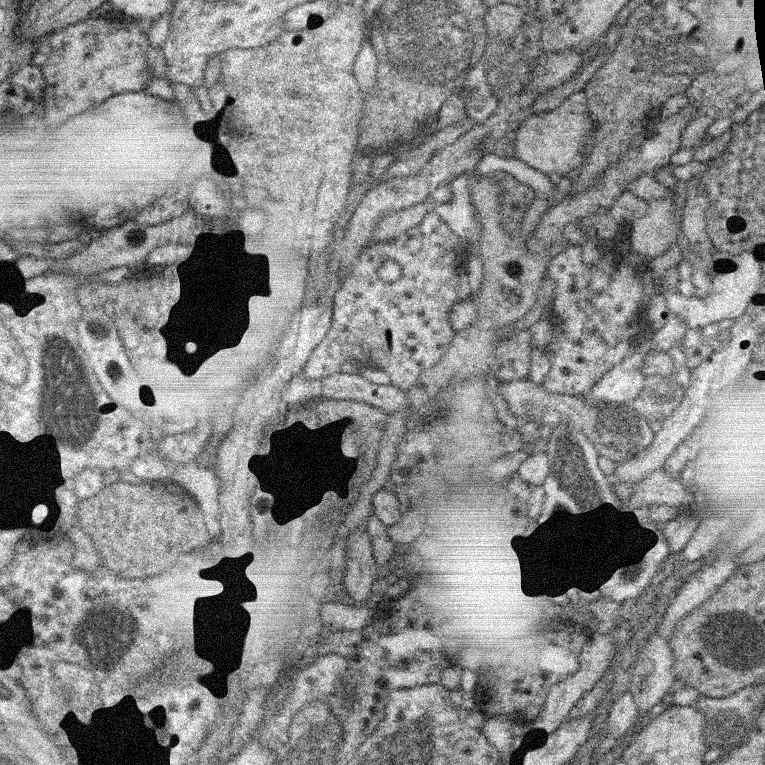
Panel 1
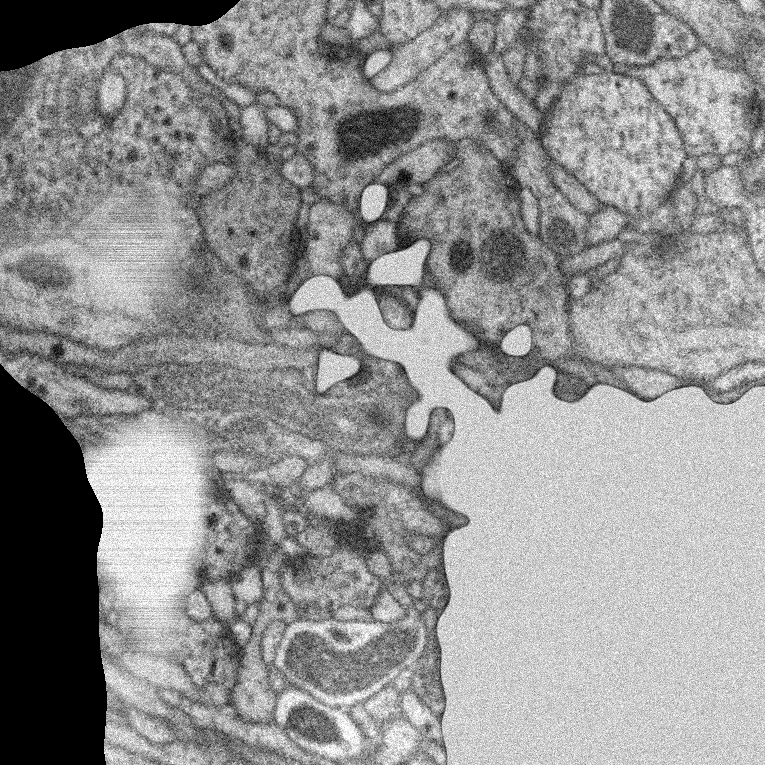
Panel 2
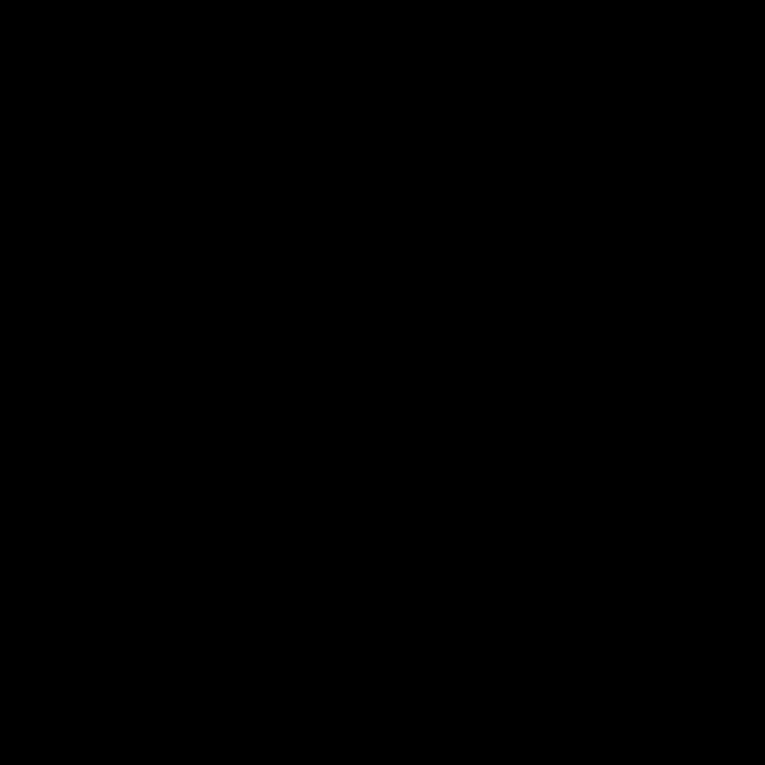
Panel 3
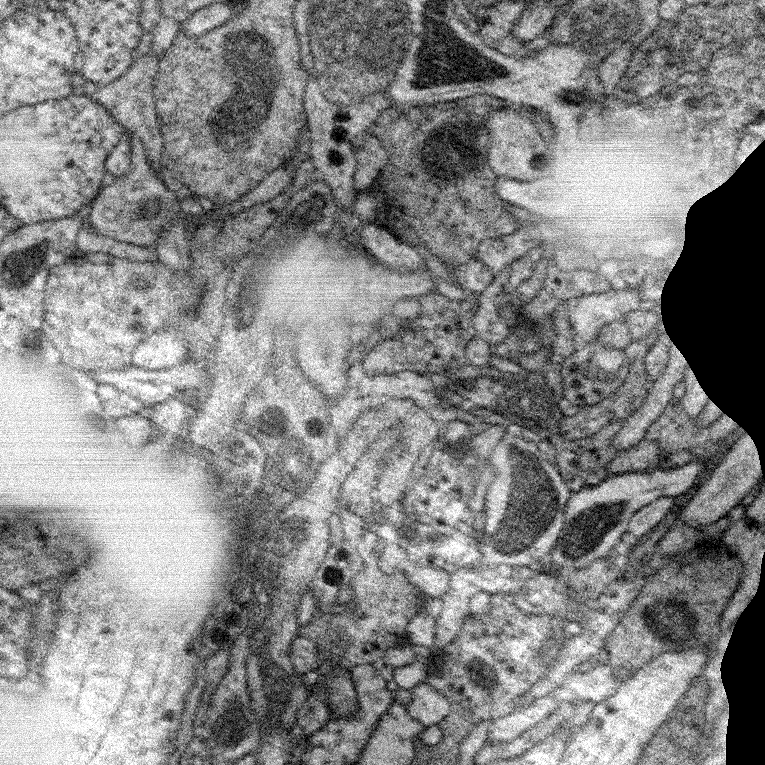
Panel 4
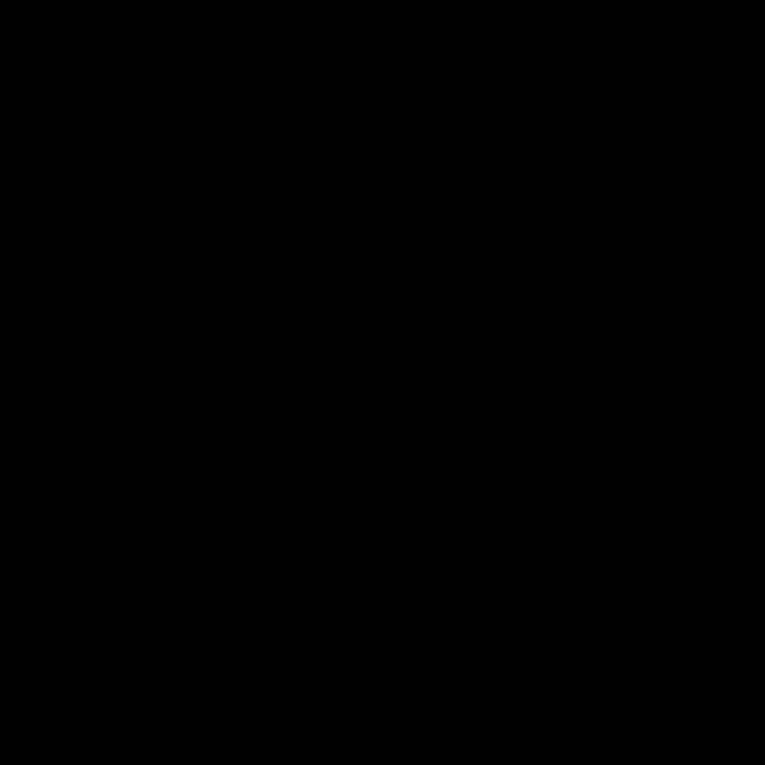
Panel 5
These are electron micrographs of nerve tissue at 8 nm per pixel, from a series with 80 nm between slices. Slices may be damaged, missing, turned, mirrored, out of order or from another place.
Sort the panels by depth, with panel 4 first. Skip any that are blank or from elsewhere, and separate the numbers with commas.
4, 2, 1

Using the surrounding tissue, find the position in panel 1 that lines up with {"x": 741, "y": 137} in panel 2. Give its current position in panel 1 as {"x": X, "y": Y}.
{"x": 137, "y": 35}

